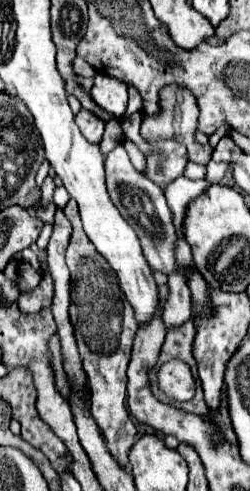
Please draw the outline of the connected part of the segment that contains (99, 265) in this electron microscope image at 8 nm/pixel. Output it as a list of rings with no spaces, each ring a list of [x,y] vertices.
[[[71,199],[63,211],[73,225],[71,241],[65,255],[67,267],[71,271],[69,317],[71,317],[77,347],[81,353],[83,369],[91,385],[91,415],[103,433],[109,453],[115,457],[115,461],[121,467],[127,467],[129,465],[127,453],[135,443],[137,429],[131,419],[131,413],[125,407],[125,395],[127,395],[125,371],[131,355],[133,337],[139,325],[137,325],[133,307],[129,305],[129,301],[125,299],[125,293],[117,283],[117,273],[109,267],[107,259],[93,247],[91,239],[85,235],[81,227],[81,219],[77,215],[77,203]]]

